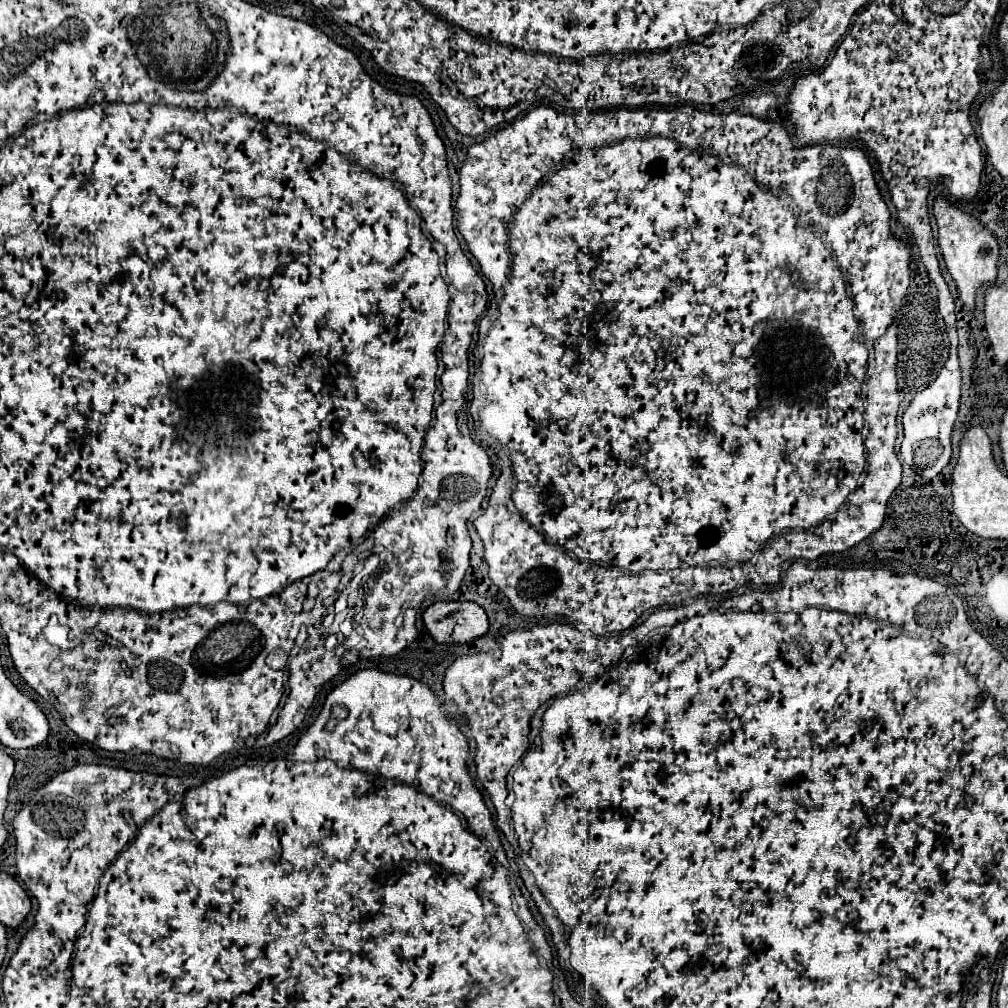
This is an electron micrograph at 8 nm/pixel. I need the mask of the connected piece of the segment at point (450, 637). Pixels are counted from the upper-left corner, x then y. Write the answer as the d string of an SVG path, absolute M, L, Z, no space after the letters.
M454 601L434 603L422 613L424 627L440 645L464 645L488 631L488 617L476 603Z

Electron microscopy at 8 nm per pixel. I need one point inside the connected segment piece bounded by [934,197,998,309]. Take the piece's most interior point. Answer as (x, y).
(970, 252)

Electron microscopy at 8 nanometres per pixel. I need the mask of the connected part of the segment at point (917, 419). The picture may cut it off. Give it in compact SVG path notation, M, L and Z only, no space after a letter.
M936 285L938 289L938 313L944 319L946 325L946 335L950 341L948 347L948 359L936 379L920 391L910 407L902 415L902 425L904 425L904 439L900 445L900 455L904 463L914 469L920 477L932 479L936 477L950 461L952 455L952 445L950 445L950 435L952 427L958 415L958 405L960 405L960 365L958 365L958 335L956 335L956 315L954 315L954 299L948 291L948 285Z

